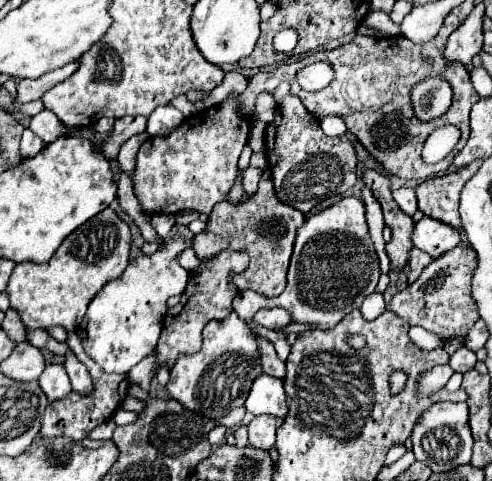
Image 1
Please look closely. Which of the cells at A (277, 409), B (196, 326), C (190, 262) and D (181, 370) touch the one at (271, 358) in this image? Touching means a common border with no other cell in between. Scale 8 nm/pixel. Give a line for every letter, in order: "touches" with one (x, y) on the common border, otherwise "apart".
A: touches (272, 376)
B: apart
C: apart
D: touches (258, 353)

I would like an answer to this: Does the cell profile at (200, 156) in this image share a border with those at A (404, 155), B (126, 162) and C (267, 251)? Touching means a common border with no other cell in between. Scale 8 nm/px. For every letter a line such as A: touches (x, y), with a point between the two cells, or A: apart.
A: touches (239, 108)
B: touches (136, 156)
C: touches (217, 203)

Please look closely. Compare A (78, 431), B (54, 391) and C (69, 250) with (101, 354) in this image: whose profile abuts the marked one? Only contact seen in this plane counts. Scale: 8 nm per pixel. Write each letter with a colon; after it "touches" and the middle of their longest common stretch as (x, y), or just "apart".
A: touches (94, 360)
B: apart
C: touches (100, 290)

